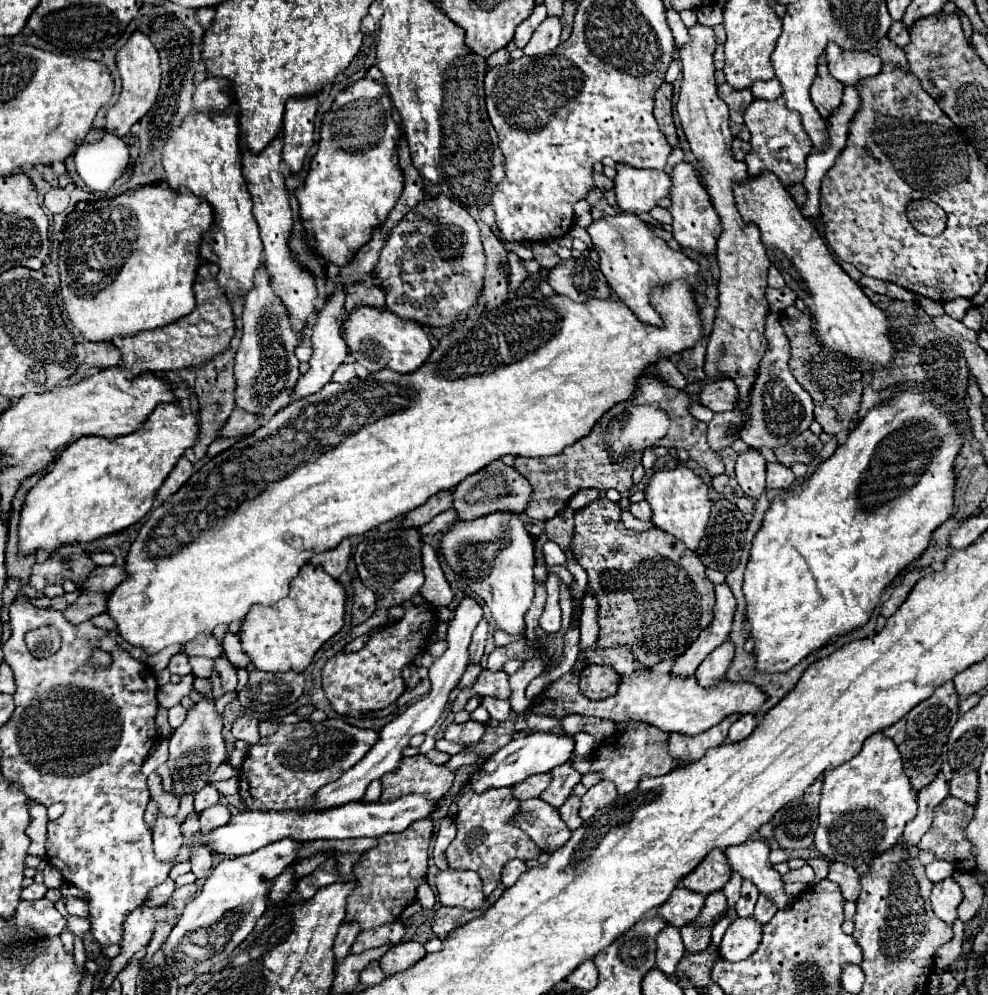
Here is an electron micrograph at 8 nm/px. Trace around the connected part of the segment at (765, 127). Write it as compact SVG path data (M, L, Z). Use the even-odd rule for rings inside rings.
M778 98L774 102L754 100L744 112L744 122L752 134L752 138L750 138L752 150L744 160L748 164L750 178L756 178L768 170L768 172L774 172L784 186L802 182L804 170L806 170L806 156L810 154L812 146L810 146L810 138L802 130L800 114L788 110L784 106L782 98Z

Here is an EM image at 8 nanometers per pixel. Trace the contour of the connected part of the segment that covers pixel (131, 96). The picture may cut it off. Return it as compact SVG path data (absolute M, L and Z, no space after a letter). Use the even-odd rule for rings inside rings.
M134 32L130 36L130 40L126 42L126 46L116 54L116 66L118 66L118 74L122 80L122 92L120 92L118 102L106 112L104 130L108 134L124 138L130 132L132 124L136 124L150 110L150 106L156 100L158 88L160 88L160 58L158 58L158 52L152 46L152 42L144 34Z

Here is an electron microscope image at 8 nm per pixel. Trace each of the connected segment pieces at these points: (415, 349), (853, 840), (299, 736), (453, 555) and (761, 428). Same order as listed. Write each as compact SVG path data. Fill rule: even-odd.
M360 306L344 322L346 322L344 338L348 342L350 352L354 354L356 362L366 366L370 372L388 368L400 374L412 374L432 354L428 332L416 322L394 316L390 310L376 310L370 306Z
M882 732L872 734L870 738L866 738L860 754L840 764L838 768L826 770L818 812L820 812L820 822L814 836L814 846L822 856L826 856L826 860L842 862L846 866L856 868L860 864L870 864L876 854L890 850L902 836L904 826L910 820L914 820L914 814L918 812L916 792L910 786L910 778L904 774L902 758L896 744L890 738L886 738Z
M326 718L320 724L302 720L284 726L260 722L260 742L250 746L240 768L240 796L248 810L306 810L314 802L314 794L360 762L378 738L376 730L352 726L342 718Z
M494 512L472 522L458 522L444 534L440 550L454 568L460 588L476 594L490 608L496 628L522 636L526 630L524 616L534 596L534 540L520 516Z
M768 312L766 316L766 342L768 348L762 354L760 366L758 366L758 374L754 380L754 386L750 390L748 396L748 422L746 426L740 430L740 438L752 446L752 448L778 448L784 446L786 442L790 442L792 438L796 438L798 434L802 434L804 430L808 430L810 422L814 420L814 402L810 398L810 394L796 382L796 378L790 372L790 342L780 326L778 314L776 312Z

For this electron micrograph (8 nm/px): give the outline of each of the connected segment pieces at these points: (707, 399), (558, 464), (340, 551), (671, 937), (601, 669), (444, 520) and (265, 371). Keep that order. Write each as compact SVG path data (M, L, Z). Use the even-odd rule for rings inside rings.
M720 378L708 382L700 394L698 400L708 406L712 412L726 412L738 408L738 388L732 382L732 378Z
M640 376L636 382L636 390L632 394L632 398L628 398L626 402L618 402L614 404L596 424L594 430L586 436L580 438L578 442L574 442L572 446L568 446L566 450L562 450L562 454L550 456L550 458L524 458L524 456L516 456L514 458L514 470L518 470L530 484L532 484L532 500L526 508L526 516L532 520L548 520L552 516L556 516L560 510L566 508L568 498L572 494L576 494L578 490L584 488L596 488L596 490L610 490L616 488L618 492L626 492L632 488L632 470L640 464L642 454L648 446L664 446L664 448L682 448L688 450L690 458L704 468L710 476L722 474L724 472L724 462L720 458L718 452L714 452L708 442L706 442L706 424L696 420L690 412L688 412L688 394L684 390L678 390L670 384L666 384L664 380L656 378L656 376Z
M344 538L334 550L328 550L328 552L322 552L322 554L314 554L314 558L310 558L310 562L322 566L324 572L330 574L332 578L338 578L346 570L346 564L348 564L348 558L350 558L350 550L352 550L352 546Z
M664 926L664 930L658 932L656 946L658 946L658 950L656 950L656 966L664 974L672 976L674 970L676 970L678 960L686 952L682 936L680 936L680 930L674 928L674 926Z
M588 664L580 674L580 690L590 700L604 700L618 692L622 678L612 666L596 666Z
M450 508L450 510L446 510L446 512L438 514L432 522L424 524L424 526L420 528L420 534L438 534L438 532L444 532L444 530L450 528L456 520L458 520L458 514L454 514L454 508Z
M264 266L256 272L254 288L248 292L244 300L242 322L244 322L244 334L234 358L236 404L252 414L272 418L278 410L288 406L292 400L294 386L300 378L300 372L298 372L300 362L294 356L294 348L302 342L304 334L296 334L290 328L286 308L270 288Z

